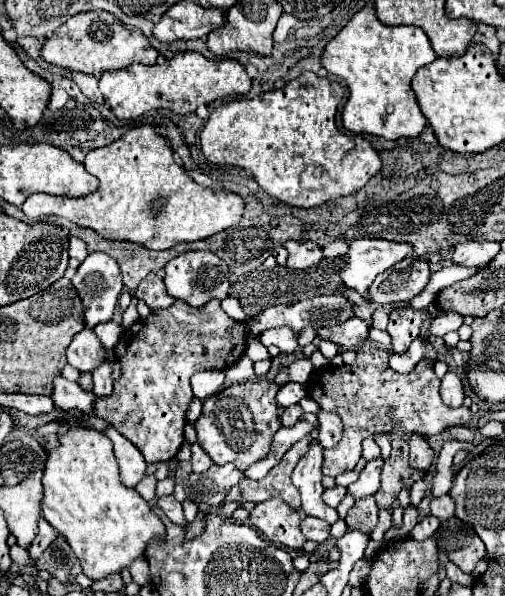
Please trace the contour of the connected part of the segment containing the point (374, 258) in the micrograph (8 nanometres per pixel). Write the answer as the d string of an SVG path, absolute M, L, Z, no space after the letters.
M356 239L350 243L348 253L342 255L338 275L346 287L360 293L360 297L364 297L364 301L368 303L368 287L372 285L376 275L394 267L408 255L408 243L394 243L384 239Z

